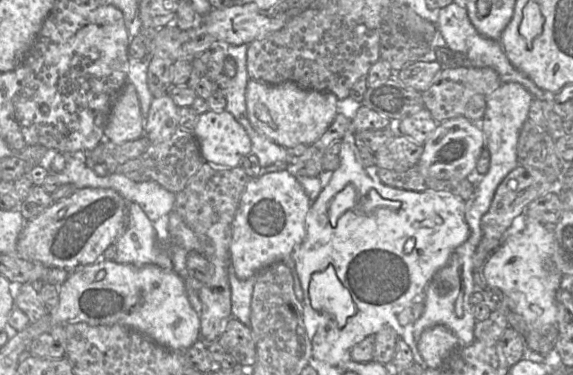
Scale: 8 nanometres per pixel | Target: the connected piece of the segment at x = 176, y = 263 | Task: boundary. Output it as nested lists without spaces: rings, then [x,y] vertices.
[[[128,203],[128,209],[130,213],[128,227],[115,241],[117,249],[114,260],[120,264],[131,264],[140,267],[153,265],[166,270],[173,270],[184,280],[189,301],[200,317],[202,313],[202,304],[199,298],[201,282],[190,277],[186,266],[187,254],[189,252],[195,251],[200,253],[200,243],[196,235],[173,210],[168,216],[168,230],[171,243],[169,247],[165,247],[158,242],[153,222],[147,217],[141,207],[137,203]]]

